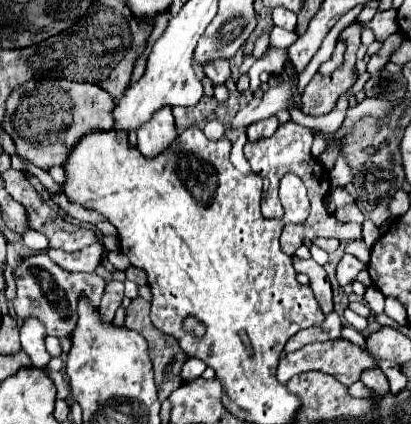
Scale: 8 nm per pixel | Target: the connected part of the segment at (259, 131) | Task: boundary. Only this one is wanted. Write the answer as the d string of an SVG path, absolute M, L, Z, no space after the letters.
M270 116L266 120L260 120L260 122L254 122L248 126L248 140L250 142L258 142L258 140L266 140L270 136L274 136L276 128L278 128L278 118L276 116Z

